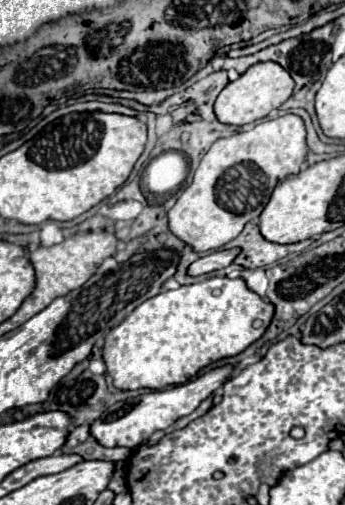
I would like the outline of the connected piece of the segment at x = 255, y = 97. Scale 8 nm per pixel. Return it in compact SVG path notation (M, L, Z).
M259 62L221 90L215 102L215 116L219 122L231 124L231 126L245 126L245 124L263 120L271 110L287 102L287 98L293 94L293 86L295 86L293 78L277 62Z

